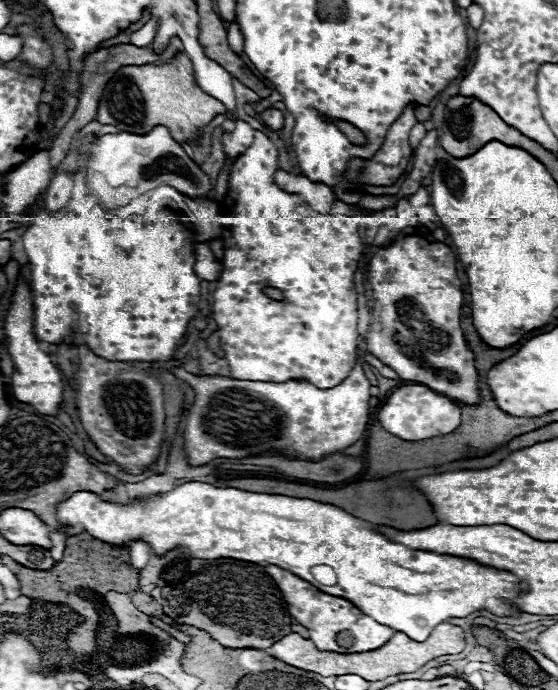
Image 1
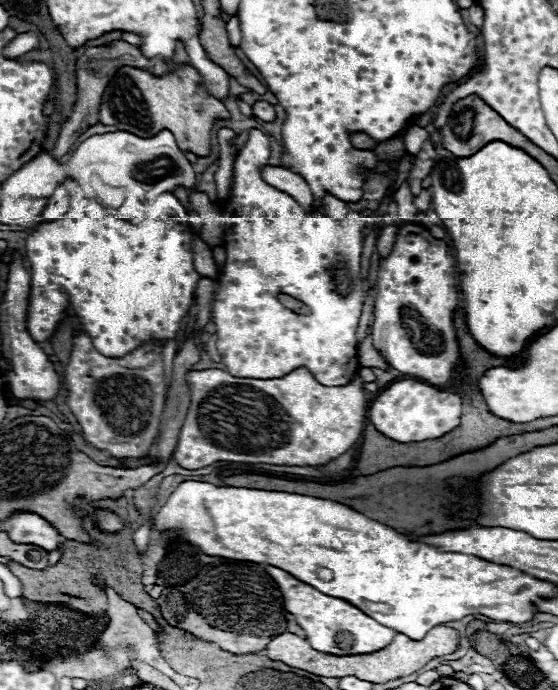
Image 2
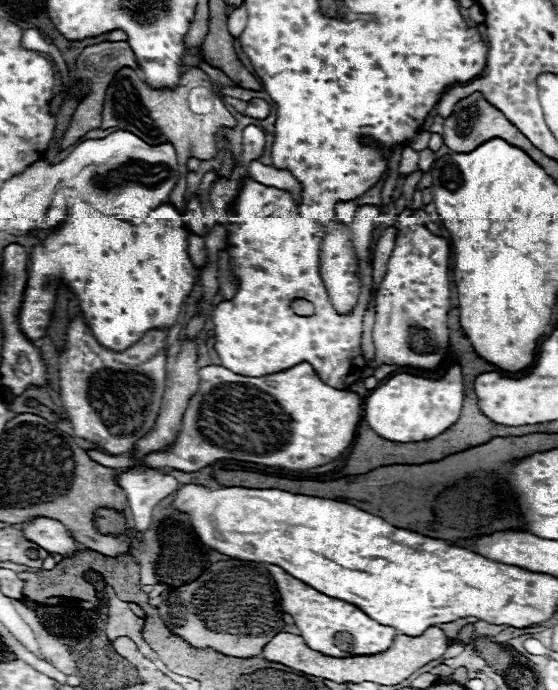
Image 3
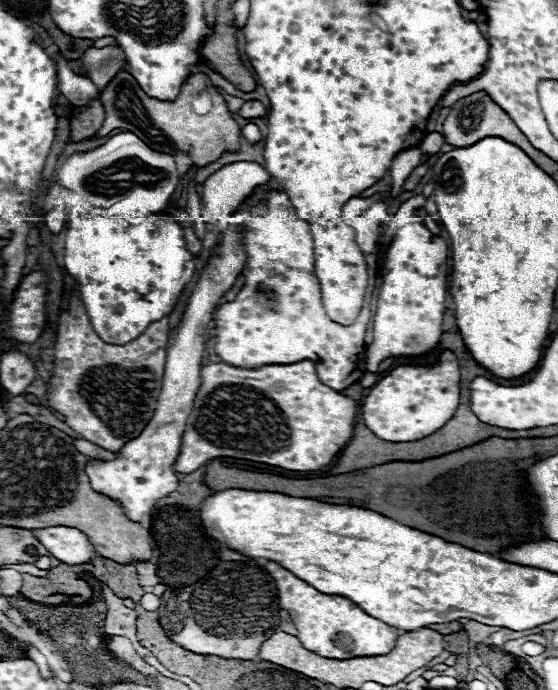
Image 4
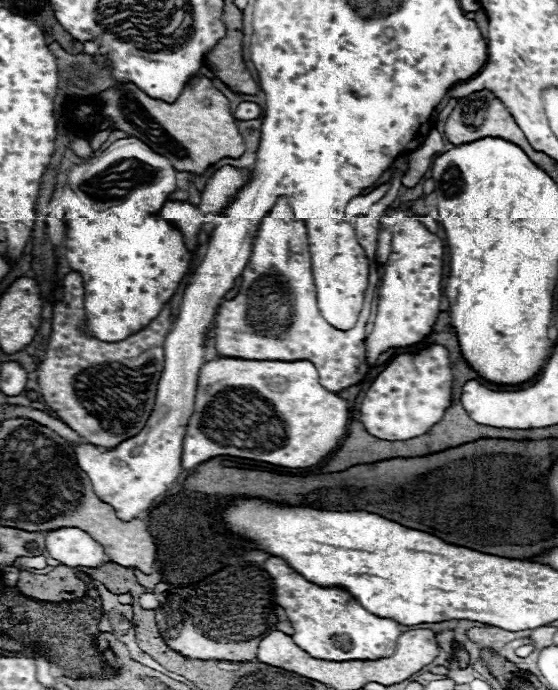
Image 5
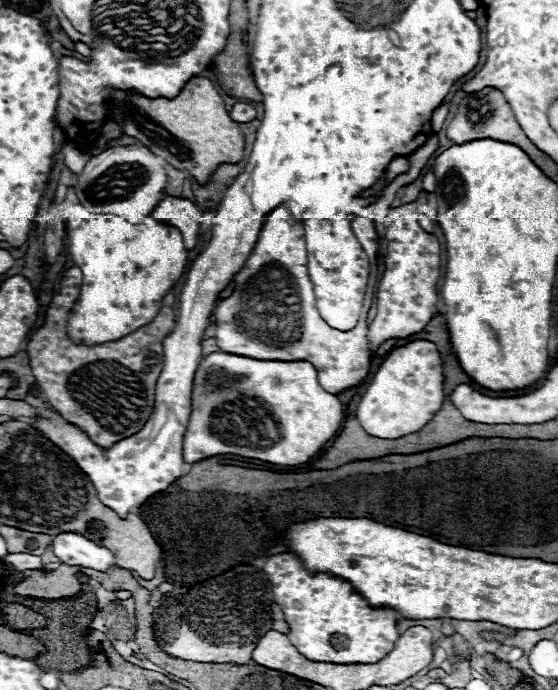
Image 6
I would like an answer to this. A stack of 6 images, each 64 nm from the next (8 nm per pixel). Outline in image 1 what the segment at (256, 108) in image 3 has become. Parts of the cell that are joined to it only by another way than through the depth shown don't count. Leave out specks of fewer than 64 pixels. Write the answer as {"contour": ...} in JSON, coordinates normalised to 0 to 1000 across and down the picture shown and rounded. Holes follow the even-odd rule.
{"contour":[[[480,157],[480,159],[473,159],[466,168],[470,168],[473,180],[484,183],[487,188],[505,188],[505,183],[509,183],[509,165],[505,165],[502,159]]]}

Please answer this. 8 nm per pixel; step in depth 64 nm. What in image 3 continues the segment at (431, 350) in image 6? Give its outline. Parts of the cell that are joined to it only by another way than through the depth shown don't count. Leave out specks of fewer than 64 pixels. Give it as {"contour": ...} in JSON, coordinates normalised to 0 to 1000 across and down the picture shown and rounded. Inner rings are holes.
{"contour":[[[806,525],[785,548],[710,542],[677,559],[652,580],[652,609],[659,617],[703,641],[753,641],[753,635],[781,635],[817,614],[828,591],[828,542],[817,525]]]}

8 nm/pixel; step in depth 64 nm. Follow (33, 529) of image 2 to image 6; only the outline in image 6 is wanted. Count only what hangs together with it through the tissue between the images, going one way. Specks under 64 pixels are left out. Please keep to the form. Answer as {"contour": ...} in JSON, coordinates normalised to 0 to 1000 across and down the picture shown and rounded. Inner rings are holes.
{"contour":[[[108,771],[93,777],[90,794],[97,806],[122,820],[151,820],[151,823],[186,829],[208,817],[197,797],[168,788],[165,783],[136,771]]]}

